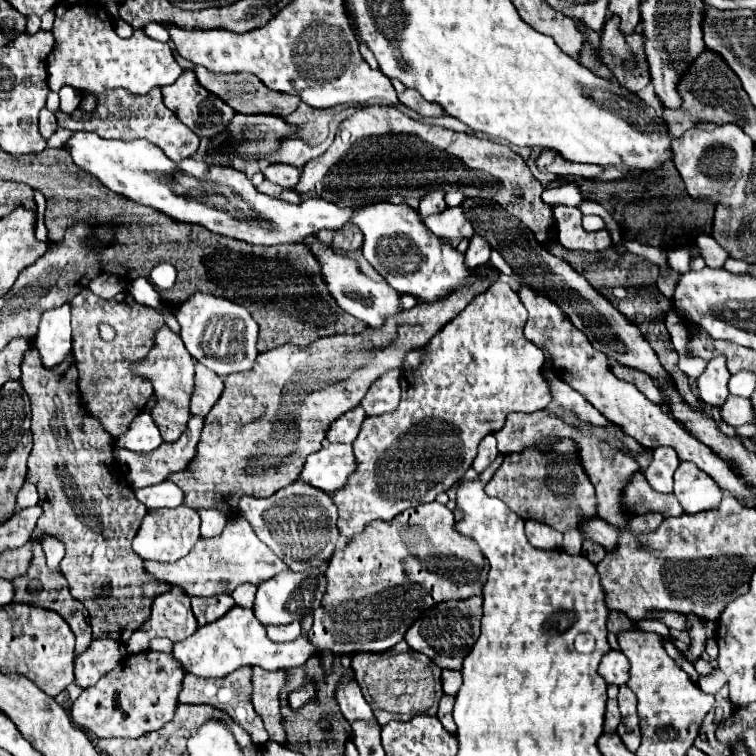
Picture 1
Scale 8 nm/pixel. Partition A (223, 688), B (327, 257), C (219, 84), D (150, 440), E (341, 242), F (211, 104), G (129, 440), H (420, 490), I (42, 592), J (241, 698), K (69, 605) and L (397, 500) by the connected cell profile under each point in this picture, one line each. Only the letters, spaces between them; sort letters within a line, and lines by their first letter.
A J
B
C
D G
E
F
H L
I K

